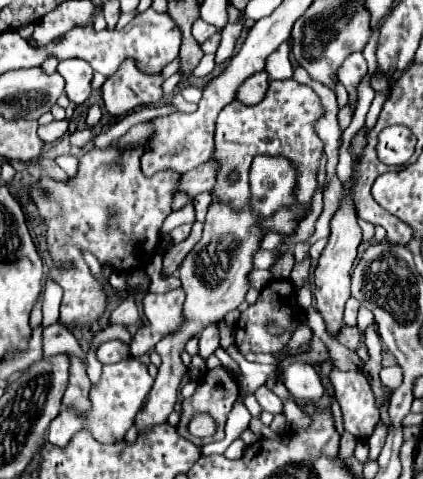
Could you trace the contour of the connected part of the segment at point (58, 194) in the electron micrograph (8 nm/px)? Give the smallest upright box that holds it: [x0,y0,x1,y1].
[31,142,181,324]

